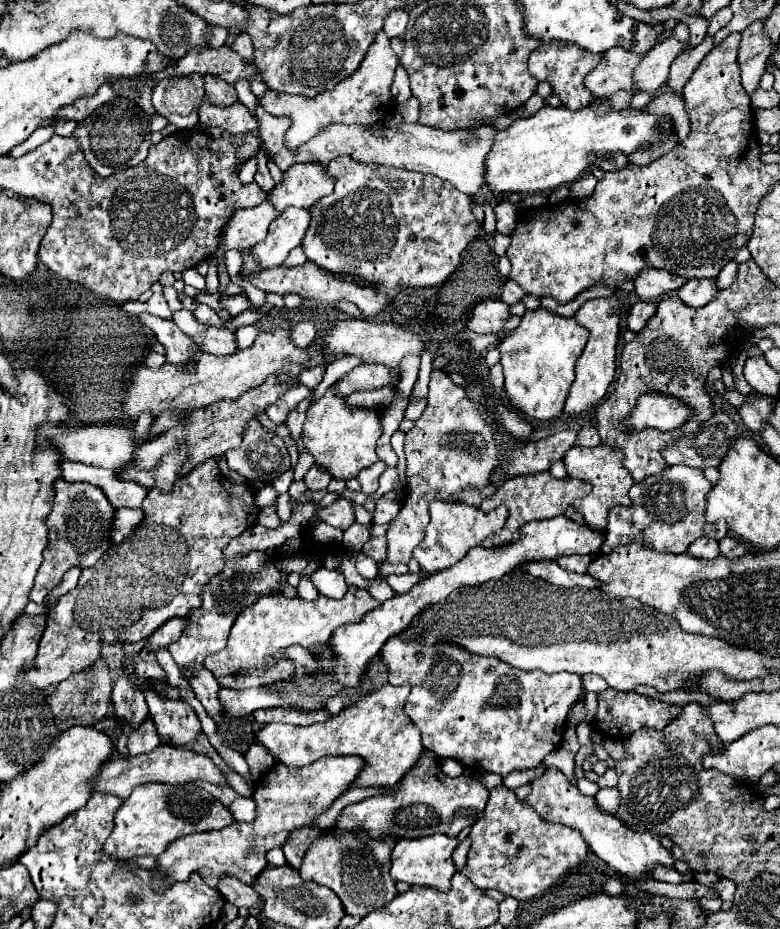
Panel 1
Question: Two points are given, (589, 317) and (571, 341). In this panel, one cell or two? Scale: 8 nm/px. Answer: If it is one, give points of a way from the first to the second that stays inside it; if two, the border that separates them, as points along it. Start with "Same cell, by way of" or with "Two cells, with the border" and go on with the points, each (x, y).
Two cells, with the border (563, 413), (571, 384), (574, 382), (576, 361), (583, 353), (589, 339), (589, 331), (584, 326), (581, 326), (574, 317)

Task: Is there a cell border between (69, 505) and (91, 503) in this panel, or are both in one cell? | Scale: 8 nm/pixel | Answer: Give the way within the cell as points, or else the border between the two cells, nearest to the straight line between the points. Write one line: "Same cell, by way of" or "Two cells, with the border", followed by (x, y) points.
Same cell, by way of (80, 505)

